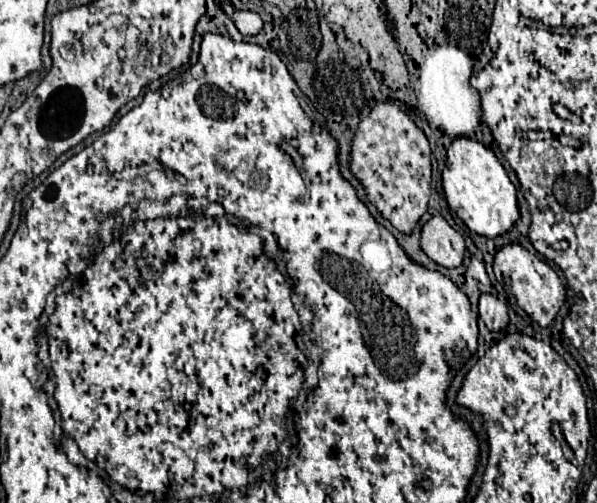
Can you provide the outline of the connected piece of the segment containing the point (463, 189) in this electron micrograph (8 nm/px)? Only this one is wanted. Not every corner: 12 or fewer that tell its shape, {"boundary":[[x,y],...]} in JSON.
{"boundary":[[452,140],[442,186],[448,206],[480,236],[520,218],[496,154]]}

